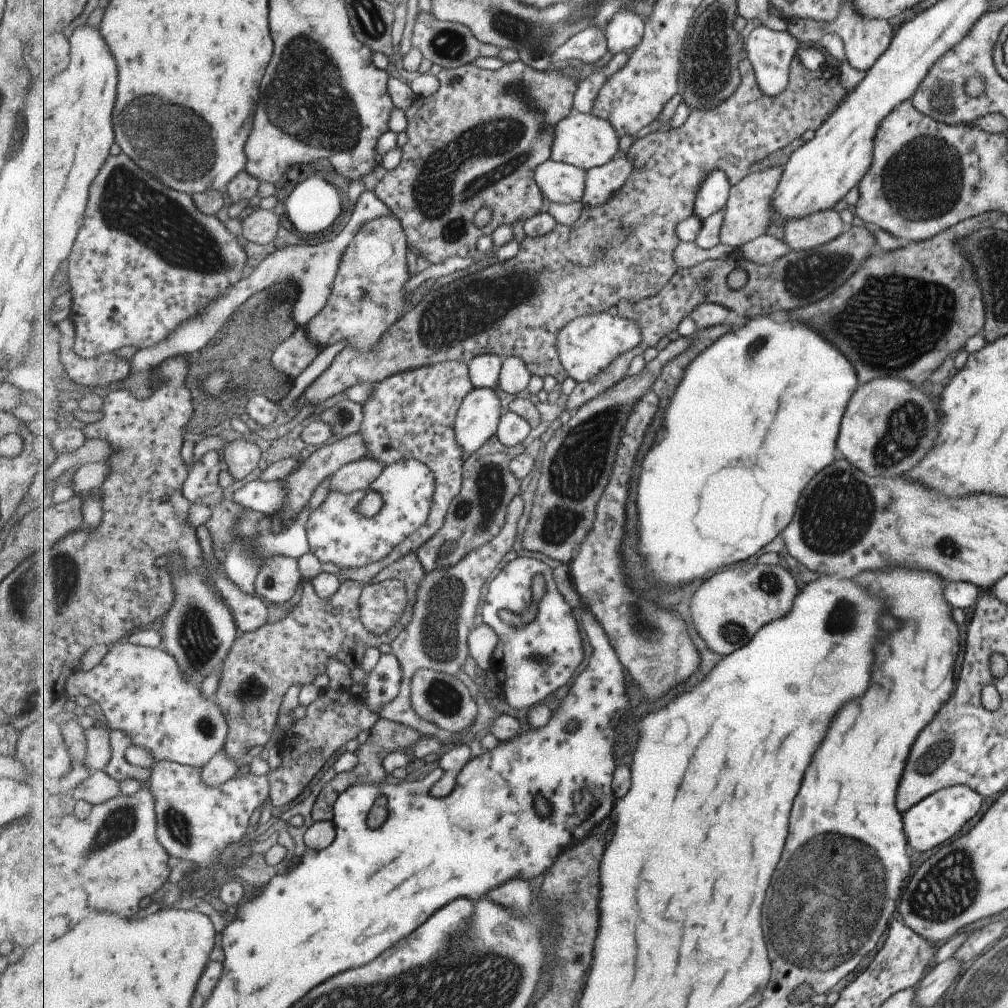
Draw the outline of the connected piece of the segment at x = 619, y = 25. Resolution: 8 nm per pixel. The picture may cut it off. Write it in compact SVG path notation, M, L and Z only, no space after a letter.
M629 8L619 10L606 29L609 51L615 55L639 46L643 40L645 22L641 14Z

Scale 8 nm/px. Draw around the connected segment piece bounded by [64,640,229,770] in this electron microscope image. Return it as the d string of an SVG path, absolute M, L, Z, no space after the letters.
M121 640L111 647L106 657L94 669L73 673L68 678L64 692L67 697L87 696L100 705L110 730L123 729L130 736L129 745L139 745L150 750L156 758L156 764L159 761L177 761L203 770L216 754L224 750L229 725L219 702L203 698L199 686L199 683L188 682L178 660L164 647L144 647Z

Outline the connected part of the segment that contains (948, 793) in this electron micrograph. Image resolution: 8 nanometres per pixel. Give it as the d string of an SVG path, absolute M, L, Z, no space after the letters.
M954 785L949 786L917 802L903 813L903 834L907 838L911 851L925 852L952 841L953 836L957 834L964 824L967 824L981 808L983 798L967 786Z

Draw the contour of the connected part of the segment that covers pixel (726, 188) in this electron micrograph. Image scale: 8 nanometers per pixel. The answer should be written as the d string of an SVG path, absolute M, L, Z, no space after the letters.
M713 170L713 174L703 180L696 201L696 216L703 222L715 212L727 208L733 186L730 180L723 170Z

